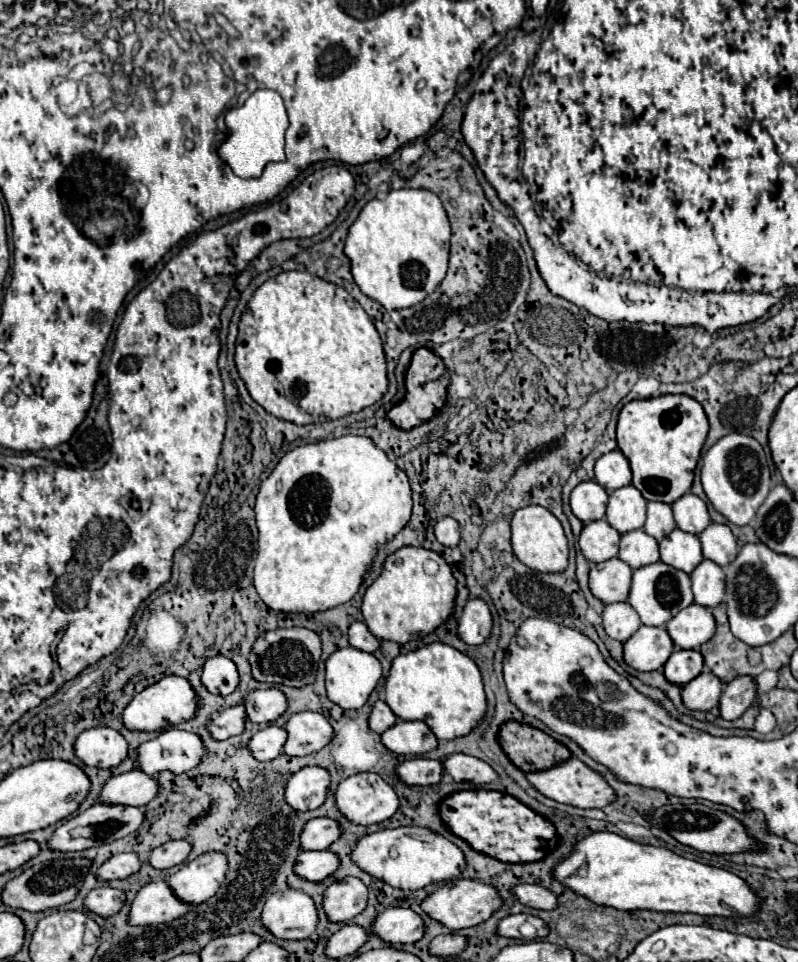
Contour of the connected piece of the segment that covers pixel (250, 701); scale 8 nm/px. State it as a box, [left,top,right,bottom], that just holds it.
[244,688,286,724]

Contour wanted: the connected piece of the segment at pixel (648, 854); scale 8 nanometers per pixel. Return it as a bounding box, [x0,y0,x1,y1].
[552,832,760,916]

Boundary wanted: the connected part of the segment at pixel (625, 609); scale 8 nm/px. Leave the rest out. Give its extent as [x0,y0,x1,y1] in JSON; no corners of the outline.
[602,602,640,642]

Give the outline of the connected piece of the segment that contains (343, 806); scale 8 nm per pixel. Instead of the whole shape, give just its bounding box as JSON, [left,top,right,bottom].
[334,774,398,824]

